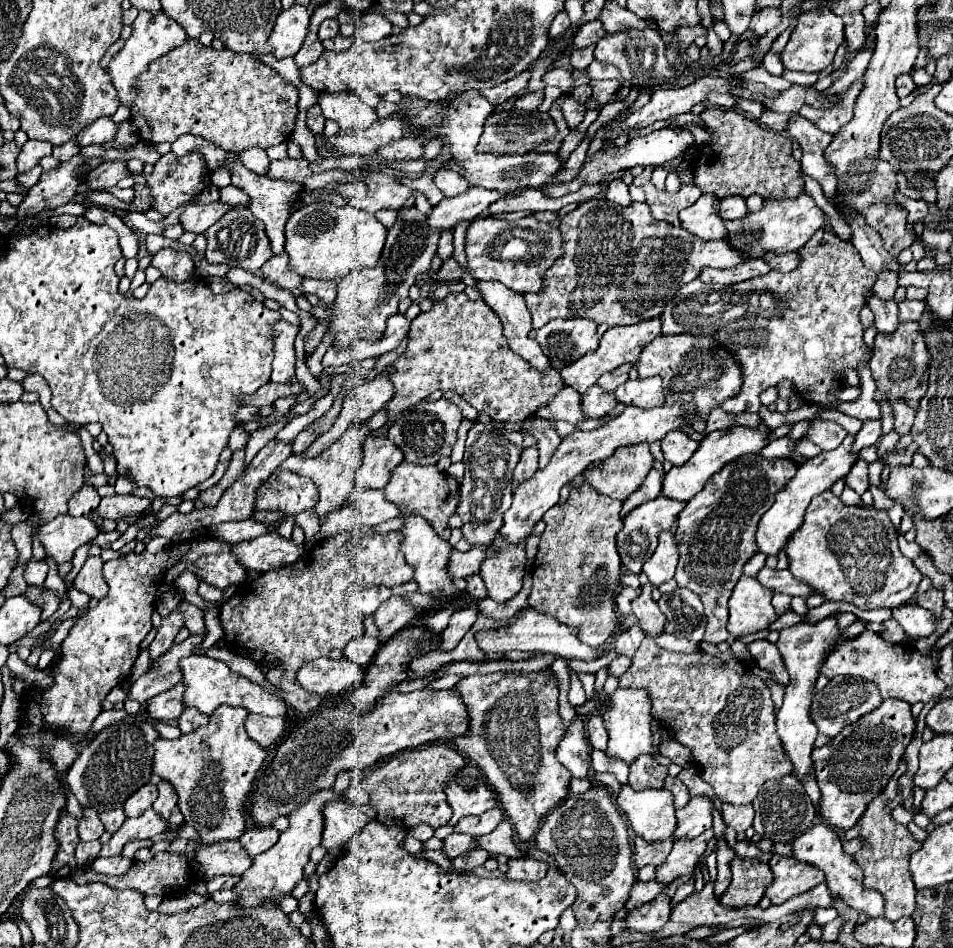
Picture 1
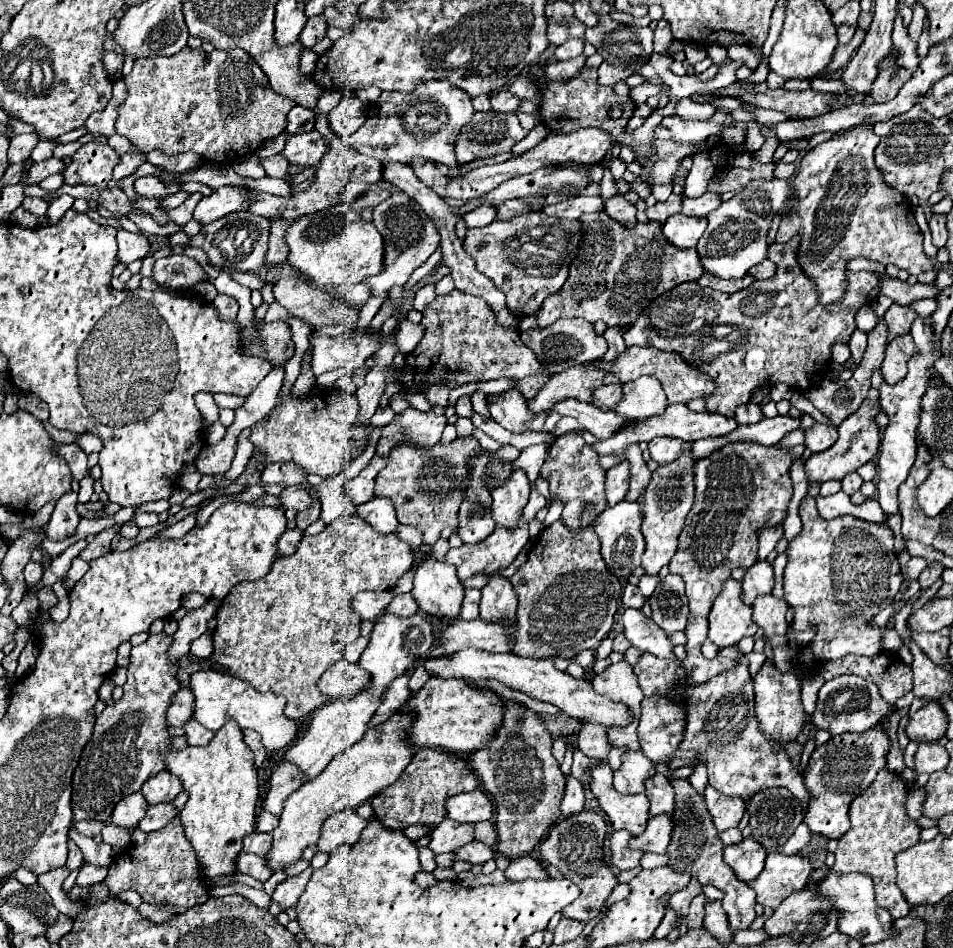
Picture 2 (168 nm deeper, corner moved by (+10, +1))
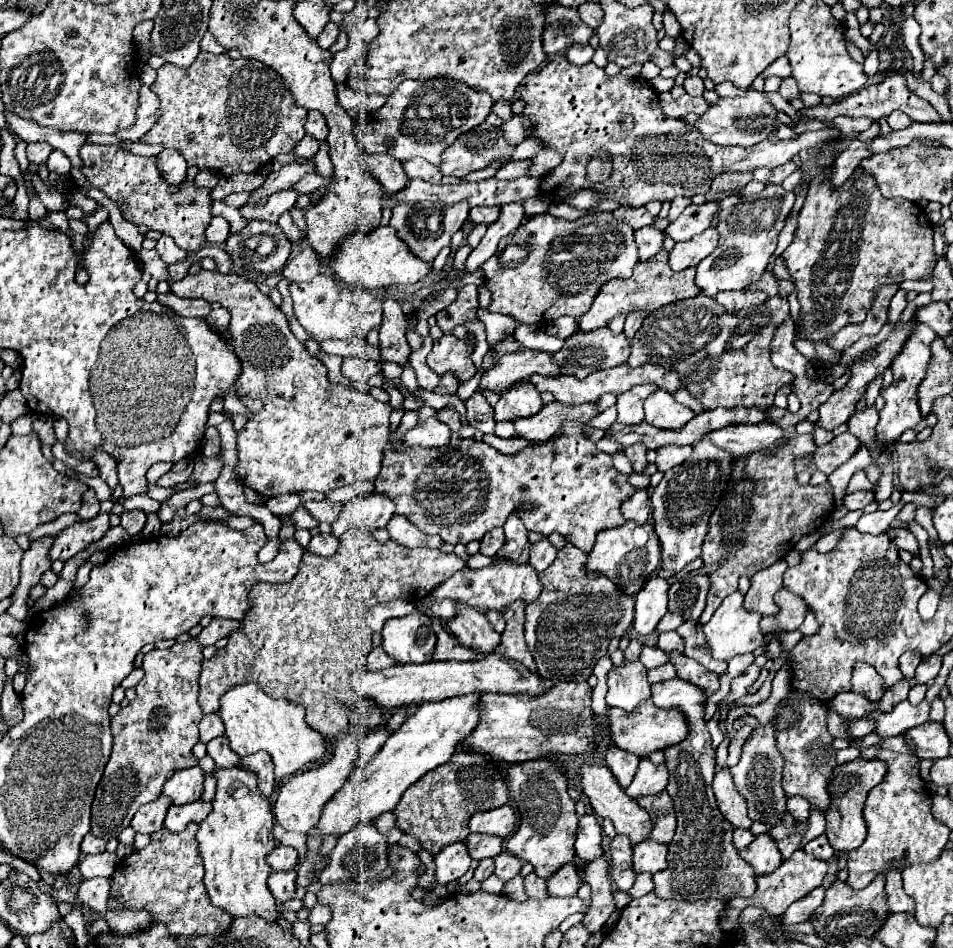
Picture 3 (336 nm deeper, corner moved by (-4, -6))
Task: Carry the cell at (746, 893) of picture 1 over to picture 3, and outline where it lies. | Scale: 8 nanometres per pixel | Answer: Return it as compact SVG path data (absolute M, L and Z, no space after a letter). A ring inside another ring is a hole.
M761 834L757 836L745 850L739 852L741 858L753 866L755 874L771 874L775 872L775 868L783 862L781 852L775 848L775 842L771 840L769 834Z

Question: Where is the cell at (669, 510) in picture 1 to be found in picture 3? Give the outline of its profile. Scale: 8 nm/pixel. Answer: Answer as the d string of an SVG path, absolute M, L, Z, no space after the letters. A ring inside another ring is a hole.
M627 520L619 528L611 528L607 532L599 532L593 550L589 552L587 560L587 570L599 570L607 578L611 578L625 594L637 594L651 574L659 566L659 556L661 556L661 546L659 538L653 530L651 524L635 524L633 520Z

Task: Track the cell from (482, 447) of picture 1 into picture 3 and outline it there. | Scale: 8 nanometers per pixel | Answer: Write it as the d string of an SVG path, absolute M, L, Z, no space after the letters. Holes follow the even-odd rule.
M493 528L491 532L487 532L481 540L481 554L493 558L497 554L497 550L503 546L505 542L505 534L503 534L503 528Z

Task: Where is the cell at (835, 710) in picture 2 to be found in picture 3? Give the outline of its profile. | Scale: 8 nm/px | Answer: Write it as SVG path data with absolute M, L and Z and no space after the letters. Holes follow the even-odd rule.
M879 700L871 702L875 706L873 712L869 712L865 718L875 722L875 734L879 734L881 738L885 736L897 736L907 732L913 726L919 726L923 722L927 722L929 718L929 704L923 700L919 706L911 706L907 700L899 702L893 706L891 712L883 712L879 710Z

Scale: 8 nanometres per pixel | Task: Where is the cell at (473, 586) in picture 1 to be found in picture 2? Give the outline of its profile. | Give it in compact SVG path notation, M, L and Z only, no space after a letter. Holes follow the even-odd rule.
M467 589L465 599L463 599L463 609L461 609L461 619L471 621L477 617L479 617L479 591Z

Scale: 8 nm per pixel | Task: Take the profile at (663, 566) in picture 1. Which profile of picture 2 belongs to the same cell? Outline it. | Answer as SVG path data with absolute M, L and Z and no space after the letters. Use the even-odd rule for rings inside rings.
M685 443L681 449L681 455L667 465L661 465L653 471L651 483L645 489L643 495L643 525L641 531L645 535L645 553L643 553L643 569L647 575L657 575L661 567L665 567L671 557L677 551L677 537L681 535L685 527L685 517L693 507L693 497L695 497L695 457L691 453L693 443Z

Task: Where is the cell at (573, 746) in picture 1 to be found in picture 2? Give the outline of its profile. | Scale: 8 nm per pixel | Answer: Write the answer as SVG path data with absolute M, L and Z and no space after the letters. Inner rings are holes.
M567 777L567 785L565 785L565 797L561 801L561 813L563 817L571 817L577 815L585 809L585 793L583 793L583 785L581 781L577 781L575 777Z

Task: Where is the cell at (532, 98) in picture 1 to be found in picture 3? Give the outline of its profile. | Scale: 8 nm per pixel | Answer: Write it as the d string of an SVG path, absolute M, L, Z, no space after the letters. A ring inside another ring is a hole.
M497 100L495 104L493 104L493 108L491 108L503 122L507 122L507 120L511 120L513 118L513 112L511 112L511 102L507 102L507 100Z

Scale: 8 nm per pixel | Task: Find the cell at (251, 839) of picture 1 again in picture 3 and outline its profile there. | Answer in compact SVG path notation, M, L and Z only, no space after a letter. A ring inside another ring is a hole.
M279 844L267 854L267 864L273 870L293 870L297 866L297 850Z

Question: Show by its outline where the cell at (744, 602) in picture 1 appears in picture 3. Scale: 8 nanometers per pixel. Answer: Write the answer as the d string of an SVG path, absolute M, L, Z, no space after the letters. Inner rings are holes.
M735 590L731 596L727 596L721 606L715 610L713 618L703 626L703 634L707 640L707 646L711 648L713 658L717 660L731 660L737 654L753 652L755 648L763 646L763 632L759 630L761 616L755 612L747 612L743 608L743 594Z

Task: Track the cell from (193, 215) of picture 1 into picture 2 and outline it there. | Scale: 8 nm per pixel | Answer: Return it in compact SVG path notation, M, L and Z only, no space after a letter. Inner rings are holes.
M219 187L213 195L199 201L193 217L201 223L213 223L233 211L247 211L253 203L253 199L247 197L249 191L251 189L243 187Z

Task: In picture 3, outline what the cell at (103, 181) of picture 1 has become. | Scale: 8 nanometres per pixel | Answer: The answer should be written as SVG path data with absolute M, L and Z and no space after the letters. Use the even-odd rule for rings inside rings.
M163 150L157 156L157 164L159 164L159 174L163 176L165 182L181 184L185 180L187 164L185 164L183 156L177 150Z

